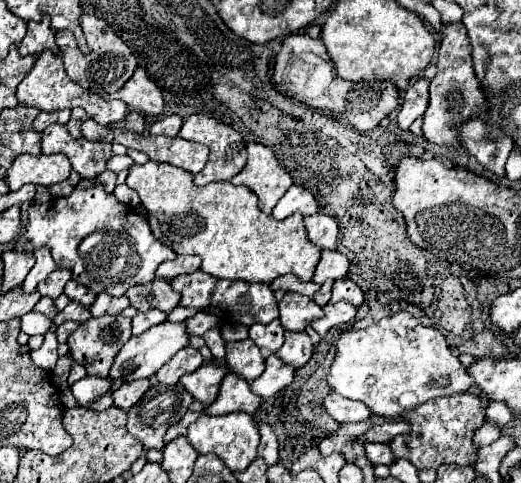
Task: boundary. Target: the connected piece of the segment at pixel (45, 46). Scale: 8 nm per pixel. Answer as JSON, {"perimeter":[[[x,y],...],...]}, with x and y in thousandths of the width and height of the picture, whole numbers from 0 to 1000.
{"perimeter":[[[81,37],[81,46],[58,46],[54,66],[46,83],[38,87],[38,116],[73,116],[84,104],[111,108],[111,95],[104,87],[104,62],[96,54],[96,37]]]}

